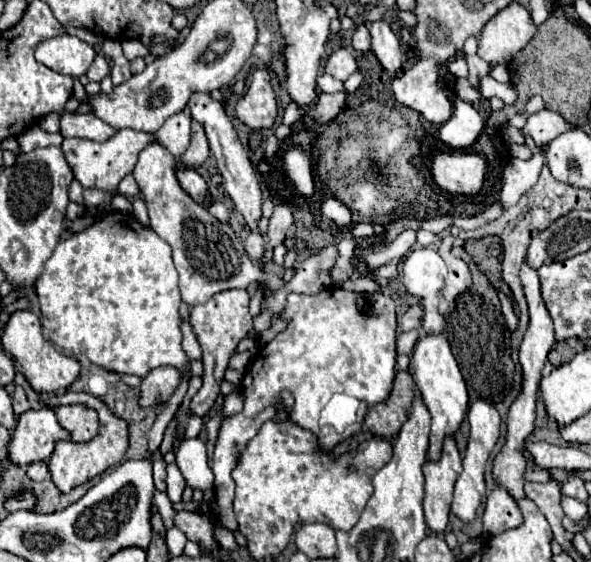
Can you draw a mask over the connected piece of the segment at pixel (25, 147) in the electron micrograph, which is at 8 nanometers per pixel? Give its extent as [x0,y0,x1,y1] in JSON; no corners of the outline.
[17,126,63,153]

